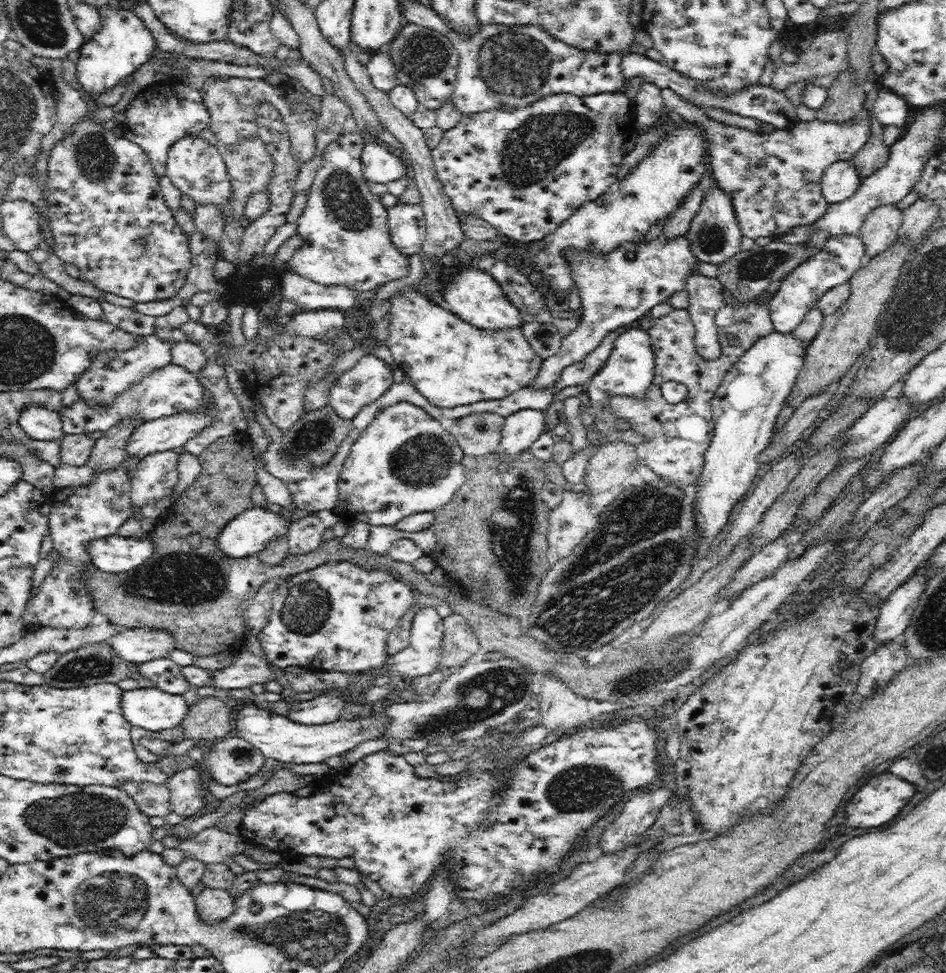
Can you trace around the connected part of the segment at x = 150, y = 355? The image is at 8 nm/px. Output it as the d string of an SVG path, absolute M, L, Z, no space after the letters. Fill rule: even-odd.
M148 335L136 348L126 352L105 352L96 357L89 371L78 380L75 388L80 402L86 407L85 412L102 414L116 404L118 397L130 392L141 384L152 372L170 364L170 343L160 341L154 335Z

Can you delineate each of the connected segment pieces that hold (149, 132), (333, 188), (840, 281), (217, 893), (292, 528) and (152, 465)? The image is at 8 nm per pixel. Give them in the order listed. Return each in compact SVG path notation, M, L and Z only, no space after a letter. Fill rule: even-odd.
M172 76L168 80L156 81L150 87L143 88L124 113L124 136L138 143L147 152L159 177L165 174L170 144L184 134L200 135L200 132L209 126L208 111L202 104L198 90L192 89L188 84L182 84L182 81Z
M352 130L326 147L307 205L297 222L297 232L307 241L286 268L322 284L351 284L367 296L387 282L405 278L409 256L400 254L392 245L387 210L363 180L360 156L364 145L360 132Z
M859 233L830 236L825 245L806 262L799 264L781 280L778 290L766 300L774 333L790 335L827 291L849 282L850 277L868 258L867 246Z
M208 886L195 897L198 915L204 921L226 919L232 912L232 897L229 889Z
M330 510L310 513L306 518L291 522L287 528L287 539L292 554L304 554L320 546L326 530L334 528L339 518Z
M171 449L149 453L133 462L129 490L132 506L142 510L171 496L172 489L180 482L180 456Z

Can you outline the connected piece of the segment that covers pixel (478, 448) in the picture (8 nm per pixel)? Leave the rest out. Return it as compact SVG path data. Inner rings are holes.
M472 414L454 422L450 431L465 455L483 456L501 448L505 422L496 414Z

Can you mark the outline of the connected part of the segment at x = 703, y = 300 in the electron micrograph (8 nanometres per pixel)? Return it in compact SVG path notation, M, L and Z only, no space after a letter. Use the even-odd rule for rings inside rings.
M694 274L688 279L689 315L694 324L695 354L712 360L720 354L715 316L726 304L726 290L718 277Z

